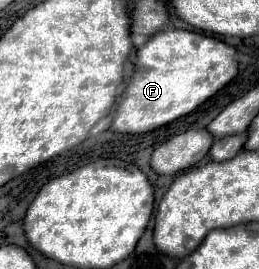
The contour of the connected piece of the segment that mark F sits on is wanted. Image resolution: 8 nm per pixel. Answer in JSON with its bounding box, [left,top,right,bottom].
[111,29,237,135]

